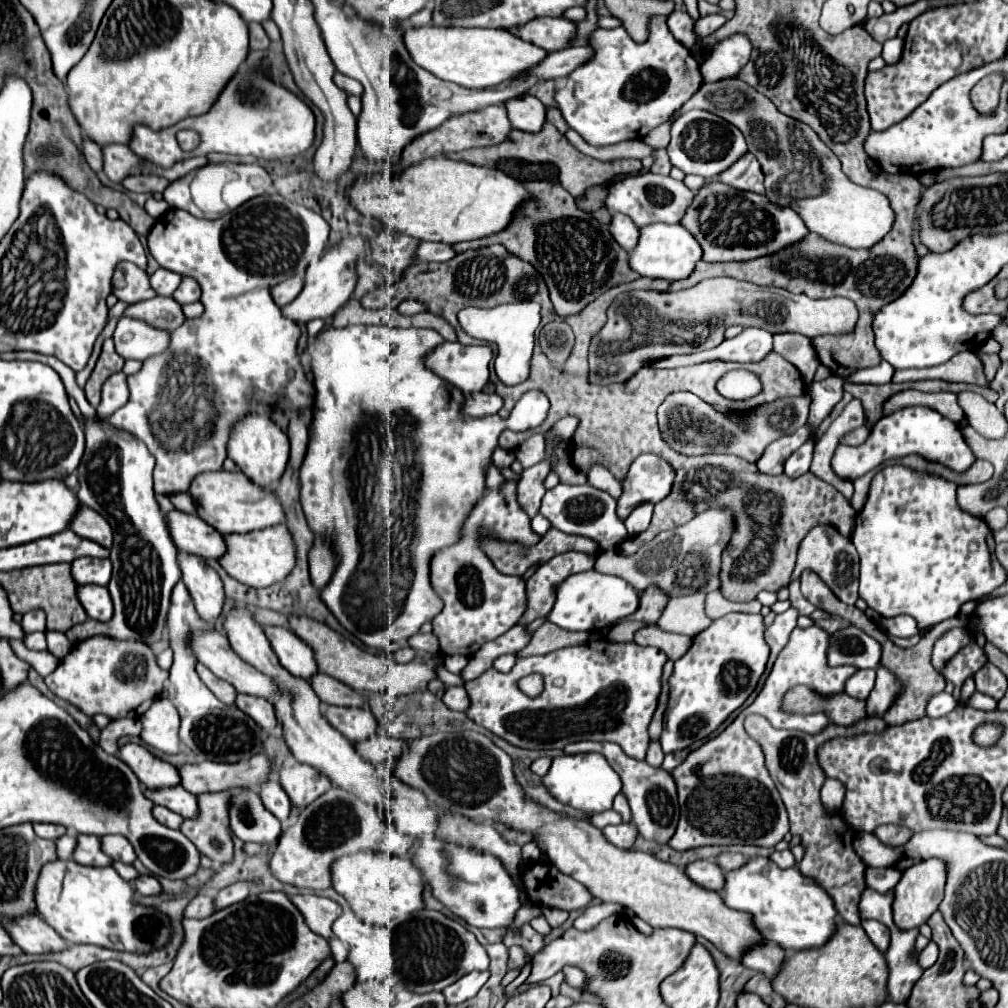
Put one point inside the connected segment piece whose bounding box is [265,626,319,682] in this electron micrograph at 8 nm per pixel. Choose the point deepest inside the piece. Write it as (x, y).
(298, 658)

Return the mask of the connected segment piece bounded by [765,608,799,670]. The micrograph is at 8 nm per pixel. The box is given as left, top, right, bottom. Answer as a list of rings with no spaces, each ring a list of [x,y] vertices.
[[[789,608],[787,612],[777,614],[775,622],[765,630],[765,640],[767,640],[769,648],[771,648],[771,658],[767,662],[767,670],[773,666],[777,654],[785,648],[793,628],[797,626],[797,618],[799,618],[799,610],[797,608]]]

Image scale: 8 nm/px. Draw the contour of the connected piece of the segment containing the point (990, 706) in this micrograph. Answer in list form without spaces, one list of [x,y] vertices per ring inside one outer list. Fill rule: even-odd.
[[[975,692],[975,694],[967,700],[967,704],[973,706],[973,708],[979,708],[979,710],[987,710],[987,712],[997,710],[995,700],[991,700],[989,696],[985,696],[985,694],[981,694],[981,692]]]

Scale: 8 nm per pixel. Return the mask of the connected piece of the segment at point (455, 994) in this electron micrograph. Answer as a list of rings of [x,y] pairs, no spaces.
[[[489,970],[483,972],[469,972],[467,976],[459,978],[455,984],[451,984],[449,988],[443,990],[443,996],[447,1000],[447,1004],[461,1004],[469,998],[473,998],[483,984],[489,980]]]

